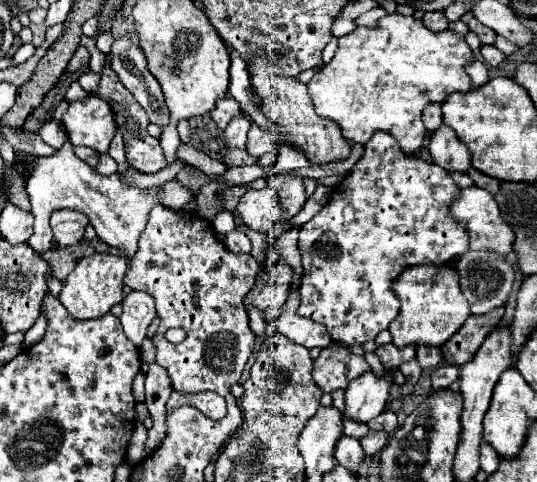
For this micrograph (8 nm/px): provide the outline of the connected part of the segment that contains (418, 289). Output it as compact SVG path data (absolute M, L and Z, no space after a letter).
M424 265L404 269L400 277L396 277L396 295L400 295L400 313L390 323L388 331L392 333L392 343L396 347L406 345L428 345L440 347L444 345L470 317L468 303L460 293L460 283L456 271L450 265Z

